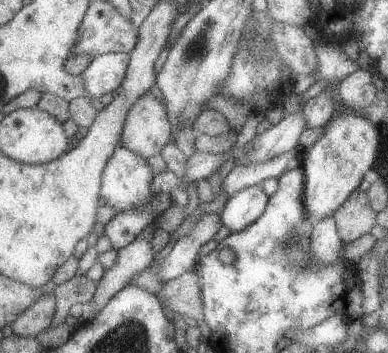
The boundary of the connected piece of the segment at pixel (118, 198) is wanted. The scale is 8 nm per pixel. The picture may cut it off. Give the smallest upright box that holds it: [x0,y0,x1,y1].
[101,146,156,214]

